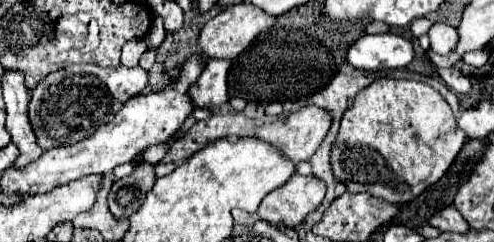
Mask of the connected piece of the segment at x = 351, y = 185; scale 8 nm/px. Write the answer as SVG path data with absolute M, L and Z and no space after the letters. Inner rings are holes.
M377 79L357 93L353 105L341 119L341 129L331 151L333 175L351 193L367 191L395 205L409 203L447 173L465 141L467 135L457 127L451 107L433 87L407 79Z

